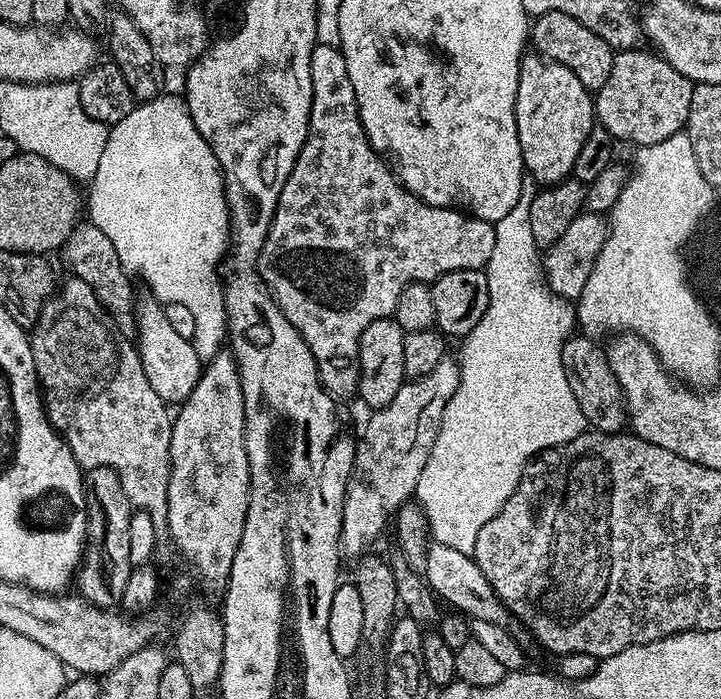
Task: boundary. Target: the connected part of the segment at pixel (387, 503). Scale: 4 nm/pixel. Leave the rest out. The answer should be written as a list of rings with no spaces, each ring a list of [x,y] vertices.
[[[445,358],[430,370],[430,374],[420,376],[417,380],[405,379],[403,386],[394,394],[386,406],[375,409],[372,417],[364,424],[364,433],[359,433],[356,442],[356,457],[344,483],[344,505],[342,506],[342,526],[340,527],[340,550],[345,557],[359,558],[369,551],[368,548],[384,532],[384,523],[389,523],[396,509],[409,503],[415,497],[418,478],[422,478],[422,470],[426,466],[426,458],[430,458],[430,450],[436,441],[440,429],[440,419],[454,398],[454,390],[458,390],[460,366],[455,359]]]

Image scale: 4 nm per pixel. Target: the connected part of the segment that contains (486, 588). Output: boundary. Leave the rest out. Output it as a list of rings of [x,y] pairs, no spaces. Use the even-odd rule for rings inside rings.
[[[431,541],[427,550],[426,570],[422,574],[431,593],[443,603],[448,602],[451,609],[469,619],[484,620],[484,622],[503,627],[510,624],[511,612],[494,594],[493,587],[486,581],[486,576],[482,574],[482,570],[478,568],[476,561],[469,553]]]

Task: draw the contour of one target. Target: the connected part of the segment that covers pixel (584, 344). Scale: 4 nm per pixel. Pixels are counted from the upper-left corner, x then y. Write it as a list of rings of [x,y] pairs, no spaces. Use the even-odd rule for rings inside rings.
[[[573,334],[568,337],[568,341],[562,346],[566,378],[570,382],[570,390],[574,390],[574,398],[578,398],[578,406],[585,421],[595,431],[623,432],[628,424],[628,407],[618,386],[618,378],[614,378],[614,370],[610,370],[605,349],[601,345],[599,348],[596,343],[587,334]]]

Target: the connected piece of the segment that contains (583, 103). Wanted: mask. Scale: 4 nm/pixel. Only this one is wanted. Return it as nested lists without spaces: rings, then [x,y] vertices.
[[[525,54],[520,59],[514,114],[525,173],[533,176],[540,186],[551,186],[569,179],[578,150],[582,150],[582,142],[586,142],[596,120],[593,93],[578,82],[578,74],[539,54]]]

